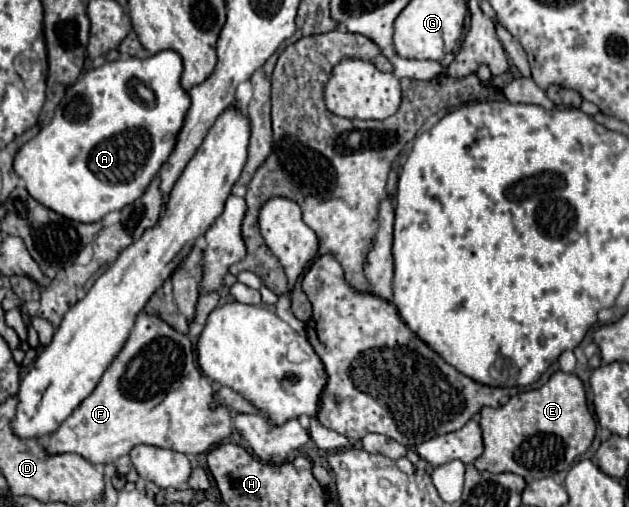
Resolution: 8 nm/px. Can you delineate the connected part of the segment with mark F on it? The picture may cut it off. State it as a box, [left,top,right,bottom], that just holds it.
[46,313,232,465]

